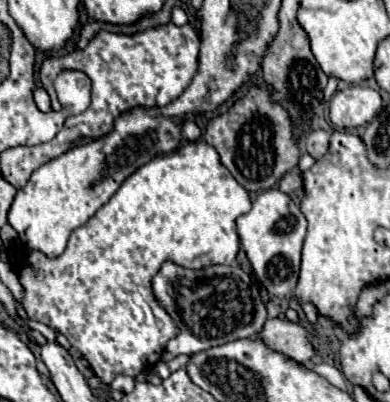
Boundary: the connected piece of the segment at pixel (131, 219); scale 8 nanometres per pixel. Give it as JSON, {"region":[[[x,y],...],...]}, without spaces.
{"region":[[[196,140],[196,142],[184,142],[180,148],[176,148],[174,152],[170,154],[162,154],[162,156],[156,156],[154,160],[150,160],[148,164],[140,166],[134,174],[130,174],[122,186],[116,190],[116,194],[80,228],[76,228],[72,234],[70,234],[70,240],[68,240],[68,246],[64,250],[62,256],[58,258],[46,258],[42,252],[30,252],[28,254],[28,260],[34,264],[36,272],[28,270],[28,268],[22,268],[22,272],[18,274],[20,278],[20,284],[24,286],[26,290],[26,298],[22,300],[22,306],[24,310],[28,312],[30,318],[38,320],[38,322],[44,322],[52,328],[56,328],[60,334],[64,334],[68,338],[68,342],[78,348],[82,352],[82,356],[90,362],[94,374],[108,386],[116,374],[126,374],[126,376],[136,376],[138,372],[142,370],[148,370],[152,368],[164,354],[164,348],[166,348],[166,342],[170,338],[176,336],[176,326],[174,322],[170,320],[170,316],[158,306],[158,302],[154,300],[152,296],[152,286],[150,286],[150,280],[152,276],[158,272],[160,264],[164,260],[172,260],[180,266],[186,266],[186,268],[204,268],[208,264],[234,264],[236,262],[236,254],[240,250],[240,238],[238,238],[238,232],[236,232],[236,220],[238,216],[246,214],[248,210],[252,208],[252,200],[248,196],[248,192],[234,180],[234,176],[230,176],[228,168],[222,164],[218,152],[202,142],[202,140]]]}

